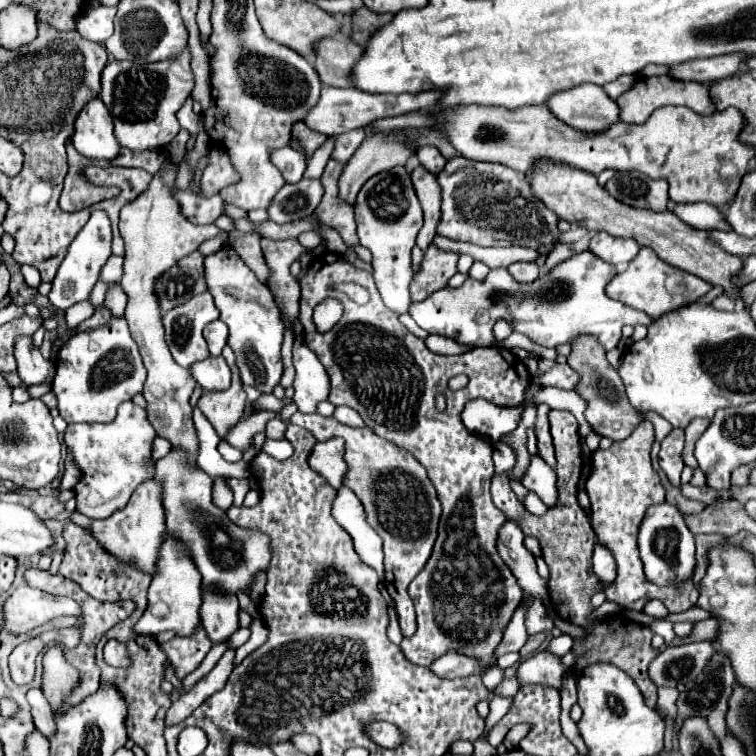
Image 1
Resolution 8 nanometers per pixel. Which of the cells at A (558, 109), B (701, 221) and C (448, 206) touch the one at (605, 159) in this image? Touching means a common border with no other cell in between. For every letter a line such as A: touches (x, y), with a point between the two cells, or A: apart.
A: touches (578, 128)
B: touches (700, 202)
C: touches (493, 162)

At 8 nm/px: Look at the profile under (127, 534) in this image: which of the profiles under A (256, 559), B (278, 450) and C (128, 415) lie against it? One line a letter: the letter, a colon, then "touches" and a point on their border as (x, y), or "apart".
A: touches (162, 501)
B: apart
C: touches (117, 510)

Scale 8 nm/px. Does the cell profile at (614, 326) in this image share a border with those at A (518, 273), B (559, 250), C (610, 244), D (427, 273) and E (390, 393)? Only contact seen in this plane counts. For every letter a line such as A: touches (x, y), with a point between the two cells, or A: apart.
A: touches (519, 282)
B: touches (558, 264)
C: touches (601, 260)
D: touches (429, 294)
E: touches (482, 346)

